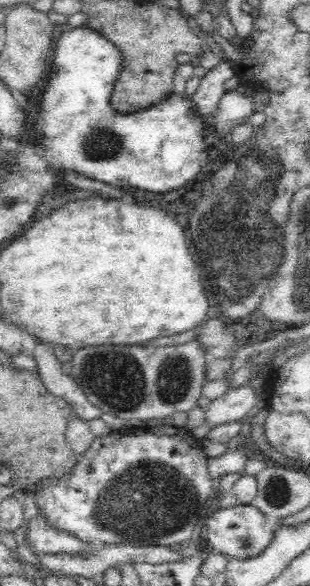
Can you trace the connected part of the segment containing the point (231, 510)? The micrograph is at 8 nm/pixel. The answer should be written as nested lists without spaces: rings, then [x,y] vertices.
[[[239,502],[228,508],[220,507],[207,517],[204,528],[204,543],[208,551],[217,550],[228,558],[251,558],[261,554],[273,540],[277,527],[273,519],[265,517],[252,504]]]

